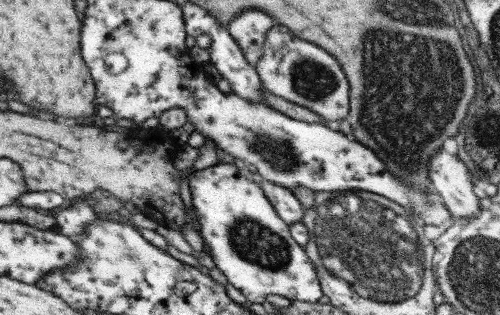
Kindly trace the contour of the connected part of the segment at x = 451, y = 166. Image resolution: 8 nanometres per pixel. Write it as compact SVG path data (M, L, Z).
M440 148L428 164L428 176L432 190L436 198L444 202L445 210L454 220L460 218L476 218L481 214L480 198L472 191L472 180L466 164L457 155L448 153L444 148Z

